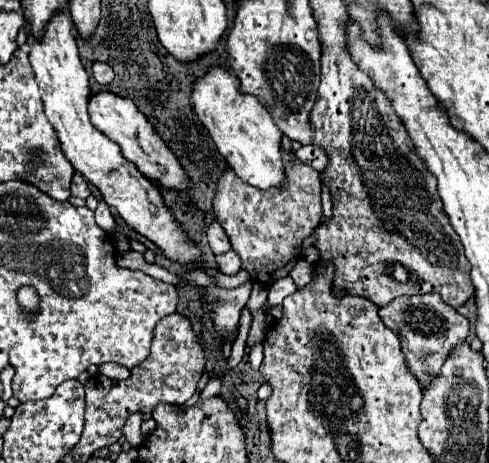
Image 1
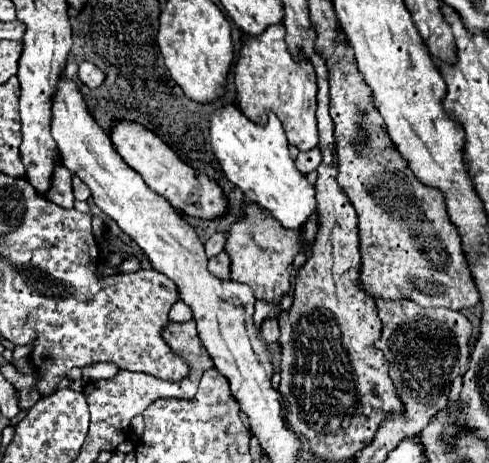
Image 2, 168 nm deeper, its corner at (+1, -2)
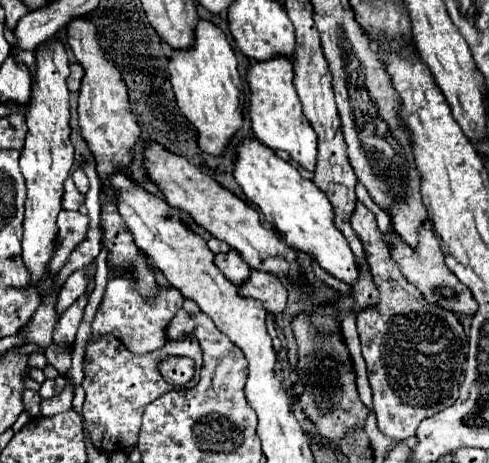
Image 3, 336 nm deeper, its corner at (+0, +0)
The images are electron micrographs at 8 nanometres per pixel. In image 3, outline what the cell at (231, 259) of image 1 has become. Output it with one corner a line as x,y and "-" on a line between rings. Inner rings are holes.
235,249
225,255
215,255
215,265
235,285
241,285
249,277
249,265
239,257
239,253
235,253

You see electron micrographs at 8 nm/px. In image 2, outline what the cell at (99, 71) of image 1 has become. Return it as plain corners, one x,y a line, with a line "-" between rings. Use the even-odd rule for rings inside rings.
80,63
80,65
78,65
78,79
80,79
86,87
96,89
96,87
104,81
104,73
102,73
96,65
92,65
92,63

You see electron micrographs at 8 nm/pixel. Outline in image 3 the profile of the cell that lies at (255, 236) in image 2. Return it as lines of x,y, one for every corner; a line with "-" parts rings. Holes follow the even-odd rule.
251,269
251,277
239,285
239,295
259,299
263,307
275,315
281,313
287,305
287,289
283,287
281,279
259,269

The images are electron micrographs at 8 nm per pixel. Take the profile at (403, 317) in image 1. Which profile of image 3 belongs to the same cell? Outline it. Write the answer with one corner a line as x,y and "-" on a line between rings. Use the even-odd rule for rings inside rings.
357,203
351,217
351,227
363,243
369,271
379,289
379,303
367,307
357,317
357,331
373,389
373,409
379,431
397,445
413,437
423,419
455,403
467,361
467,335
451,311
427,303
425,297
405,281
389,255
375,215
361,203

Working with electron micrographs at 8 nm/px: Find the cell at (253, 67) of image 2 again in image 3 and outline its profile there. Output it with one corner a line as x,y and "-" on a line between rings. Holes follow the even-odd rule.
275,55
267,61
255,61
247,69
247,83
251,89
249,117
255,137
271,149
287,151
301,167
313,171
317,157
317,133
301,111
297,89
293,85
293,65
287,57

